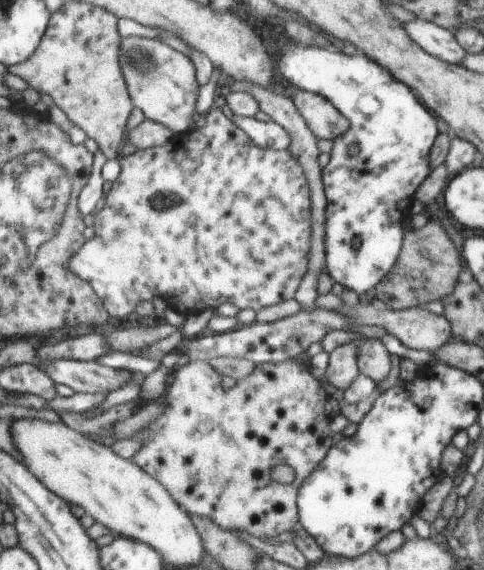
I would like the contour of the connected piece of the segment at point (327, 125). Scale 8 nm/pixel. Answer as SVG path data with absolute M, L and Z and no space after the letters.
M291 88L285 91L290 95L306 127L317 140L338 138L351 126L348 119L340 115L331 101L324 99L322 95Z

